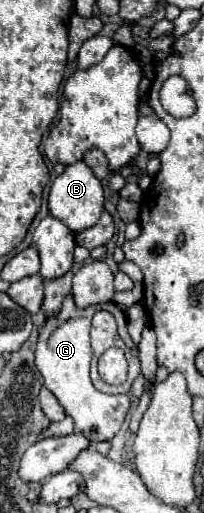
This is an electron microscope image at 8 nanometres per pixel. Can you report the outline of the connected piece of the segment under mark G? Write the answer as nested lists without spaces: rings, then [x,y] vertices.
[[[66,296],[60,312],[56,316],[50,316],[40,330],[34,358],[34,364],[44,378],[44,386],[58,398],[66,414],[74,418],[74,432],[88,436],[92,442],[112,440],[130,410],[130,398],[126,394],[104,396],[102,392],[96,392],[90,382],[90,320],[96,310],[112,312],[112,308],[108,308],[110,304],[114,302],[78,308],[72,296]]]

